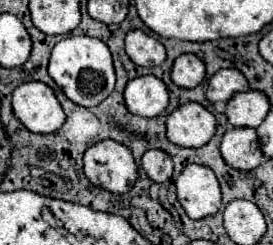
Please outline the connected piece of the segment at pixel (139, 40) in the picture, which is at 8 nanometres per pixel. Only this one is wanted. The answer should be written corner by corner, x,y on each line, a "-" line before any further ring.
131,30
125,36
125,52
137,66
159,66
165,62
165,48
163,44
145,34
143,30

